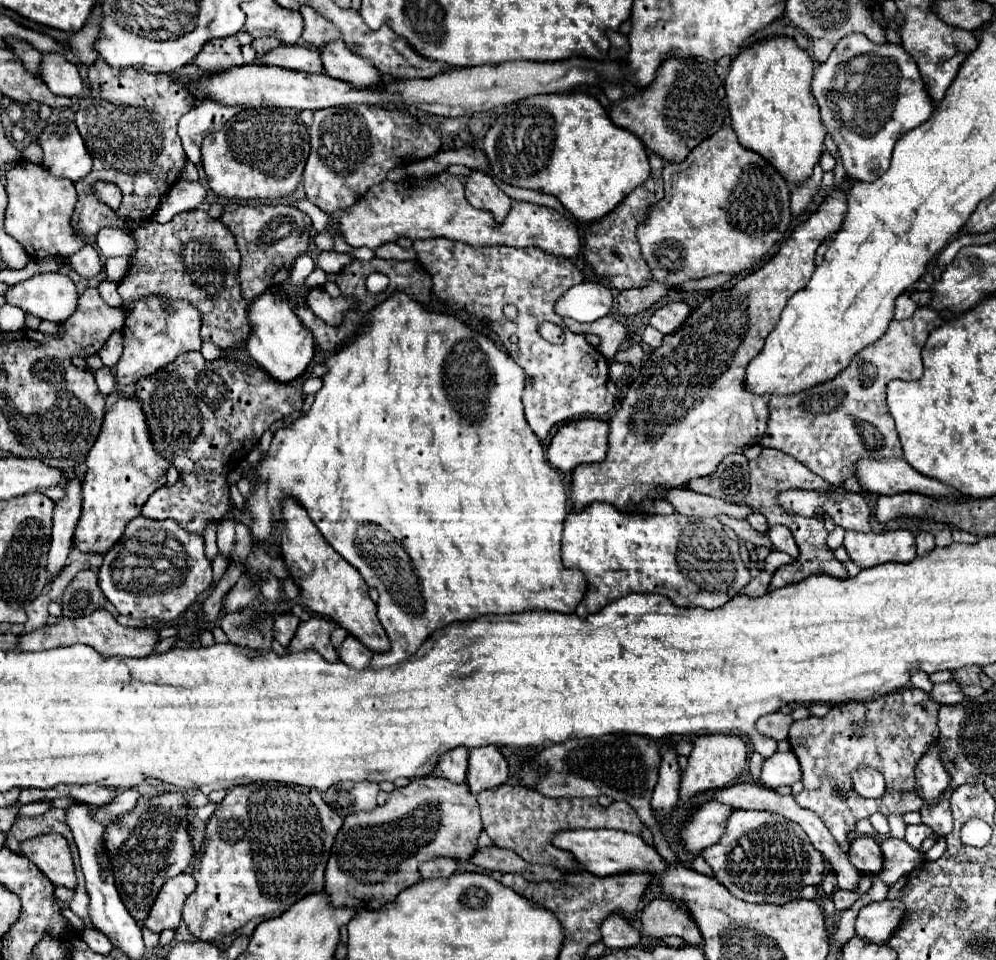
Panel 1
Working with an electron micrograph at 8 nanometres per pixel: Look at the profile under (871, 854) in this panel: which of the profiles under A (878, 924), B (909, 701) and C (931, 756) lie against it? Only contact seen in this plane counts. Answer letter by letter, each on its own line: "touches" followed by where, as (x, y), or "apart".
A: apart
B: touches (851, 842)
C: apart

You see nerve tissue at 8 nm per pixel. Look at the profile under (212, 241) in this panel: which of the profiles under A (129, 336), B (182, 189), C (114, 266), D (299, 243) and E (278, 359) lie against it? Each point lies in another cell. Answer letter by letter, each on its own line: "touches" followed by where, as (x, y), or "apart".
A: touches (172, 304)
B: touches (173, 216)
C: touches (126, 269)
D: touches (239, 258)
E: touches (247, 320)

